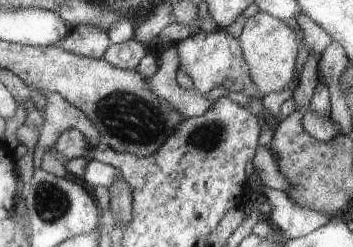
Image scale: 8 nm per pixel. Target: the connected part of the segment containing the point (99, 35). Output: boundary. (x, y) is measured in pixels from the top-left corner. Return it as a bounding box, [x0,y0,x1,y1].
[57,26,111,60]

